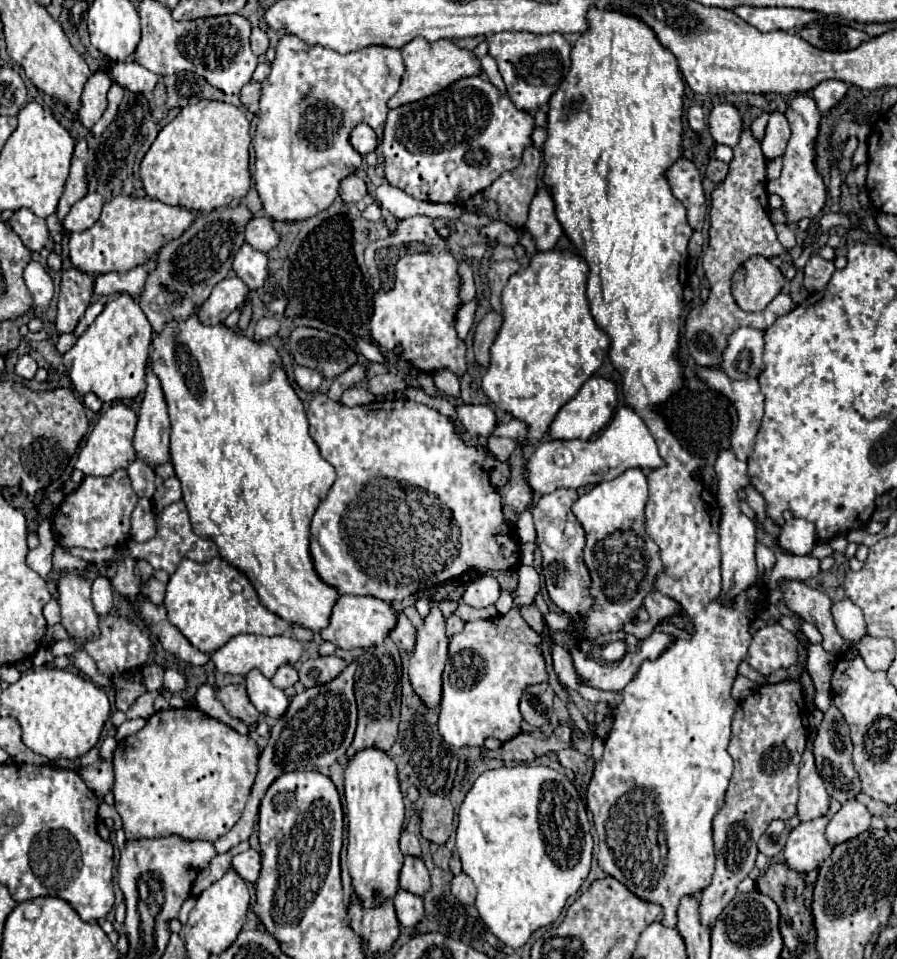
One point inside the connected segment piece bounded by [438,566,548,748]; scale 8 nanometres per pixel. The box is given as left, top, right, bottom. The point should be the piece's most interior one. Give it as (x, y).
(491, 662)

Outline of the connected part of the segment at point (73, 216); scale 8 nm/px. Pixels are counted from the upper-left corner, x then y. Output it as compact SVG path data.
M98 192L86 194L64 216L64 220L62 220L64 230L68 230L68 232L82 232L82 230L90 228L98 220L98 216L102 212L102 206L104 206L104 198Z

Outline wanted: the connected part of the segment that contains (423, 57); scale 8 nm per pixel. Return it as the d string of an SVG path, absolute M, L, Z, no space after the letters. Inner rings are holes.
M414 38L412 42L408 42L402 48L402 56L404 56L406 72L402 76L402 86L392 96L392 100L388 102L388 108L398 108L402 104L428 98L428 96L432 96L432 94L448 88L450 84L462 80L462 78L480 76L482 74L482 64L476 58L476 54L472 50L458 48L452 40L436 40L436 42L430 44L424 38Z

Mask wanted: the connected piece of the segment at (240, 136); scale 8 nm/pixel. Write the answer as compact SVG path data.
M200 100L180 110L180 114L166 124L150 150L140 162L140 178L144 190L150 198L172 206L186 206L196 212L212 212L222 206L244 198L250 190L250 170L248 170L248 150L250 150L250 122L244 112L232 104L216 100Z

